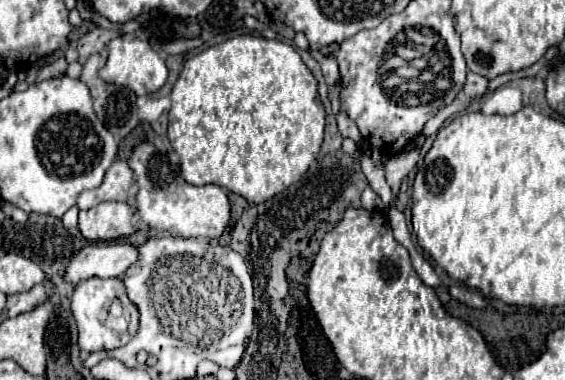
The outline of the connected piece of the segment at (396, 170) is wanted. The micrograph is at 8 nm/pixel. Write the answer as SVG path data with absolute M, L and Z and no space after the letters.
M415 147L411 153L403 153L403 155L395 155L385 163L385 179L393 191L393 195L397 197L399 187L403 183L403 179L407 177L407 173L417 165L417 159L420 157L421 148Z

